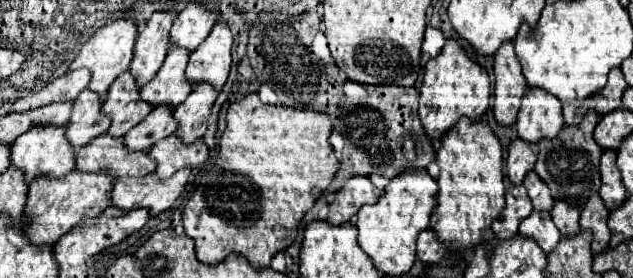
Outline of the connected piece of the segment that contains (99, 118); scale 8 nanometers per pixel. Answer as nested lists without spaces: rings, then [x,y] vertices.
[[[85,89],[75,101],[71,117],[65,125],[65,137],[73,145],[73,149],[81,149],[91,139],[107,133],[109,119],[99,113],[103,99],[93,91]]]

